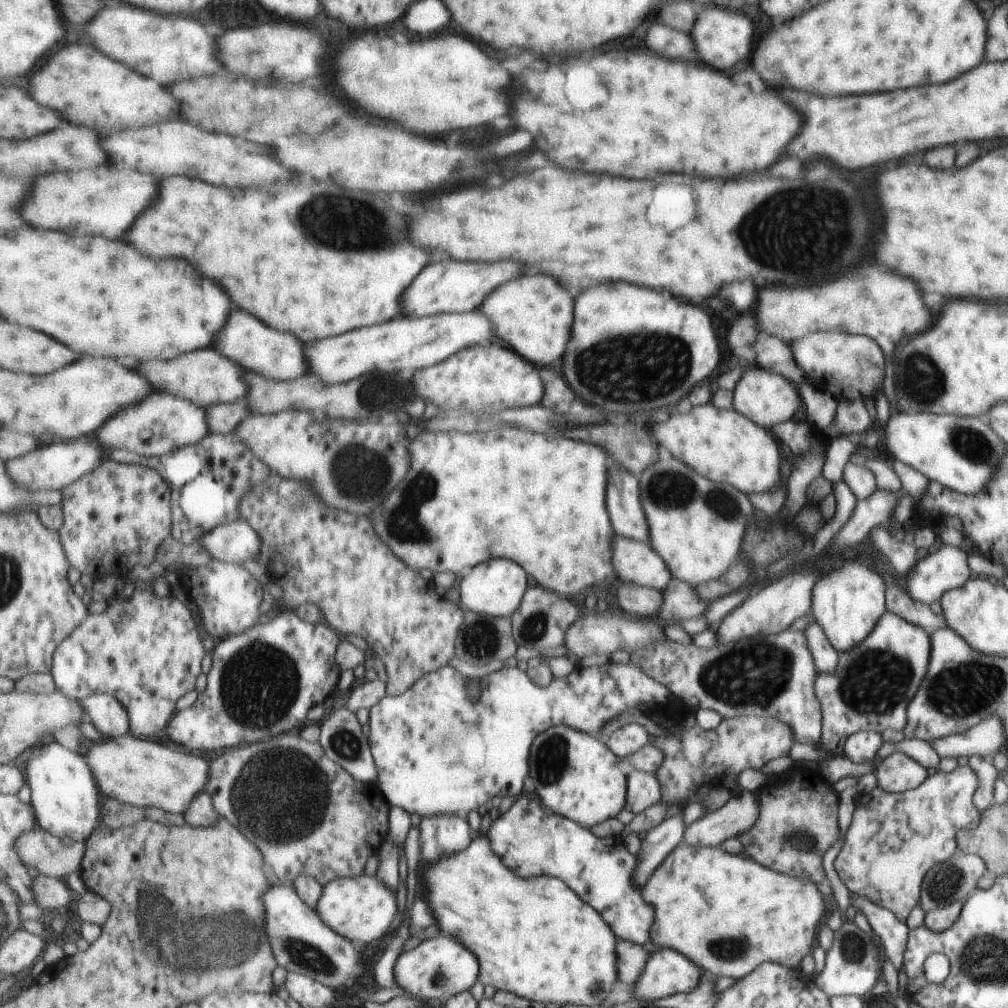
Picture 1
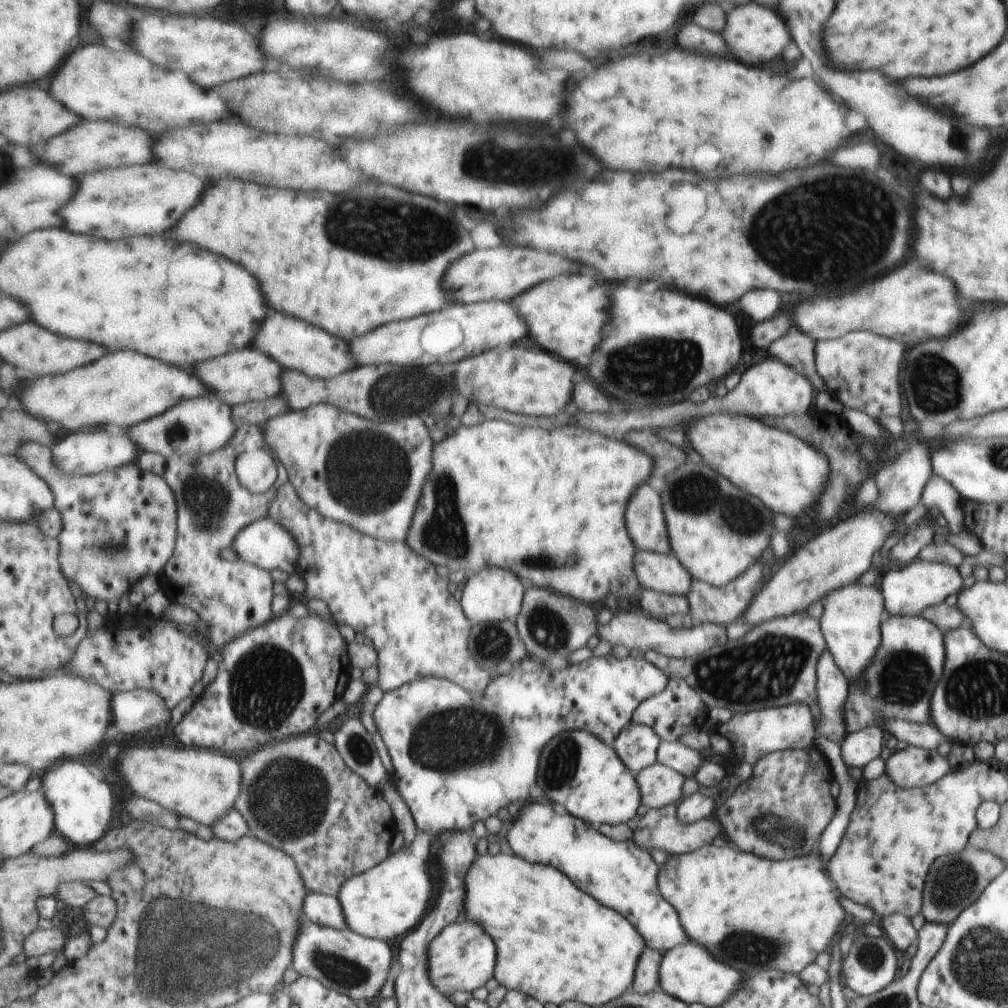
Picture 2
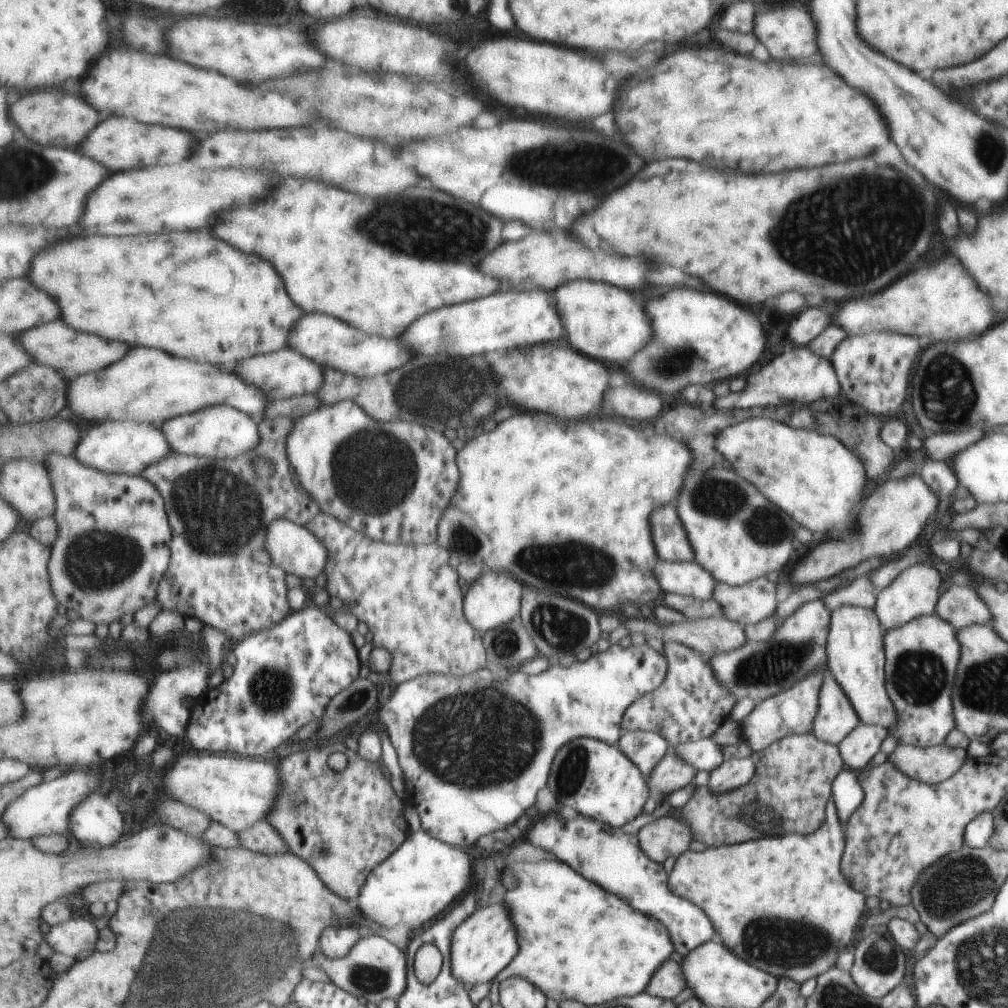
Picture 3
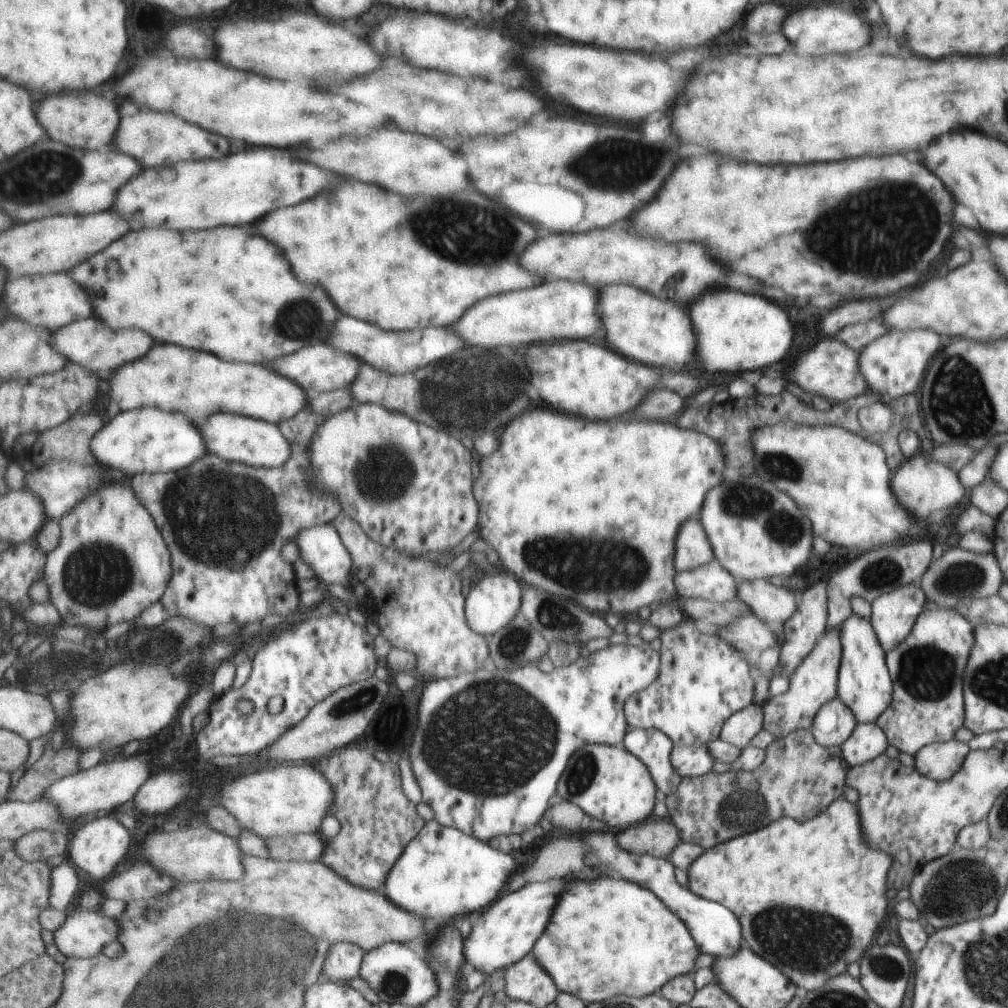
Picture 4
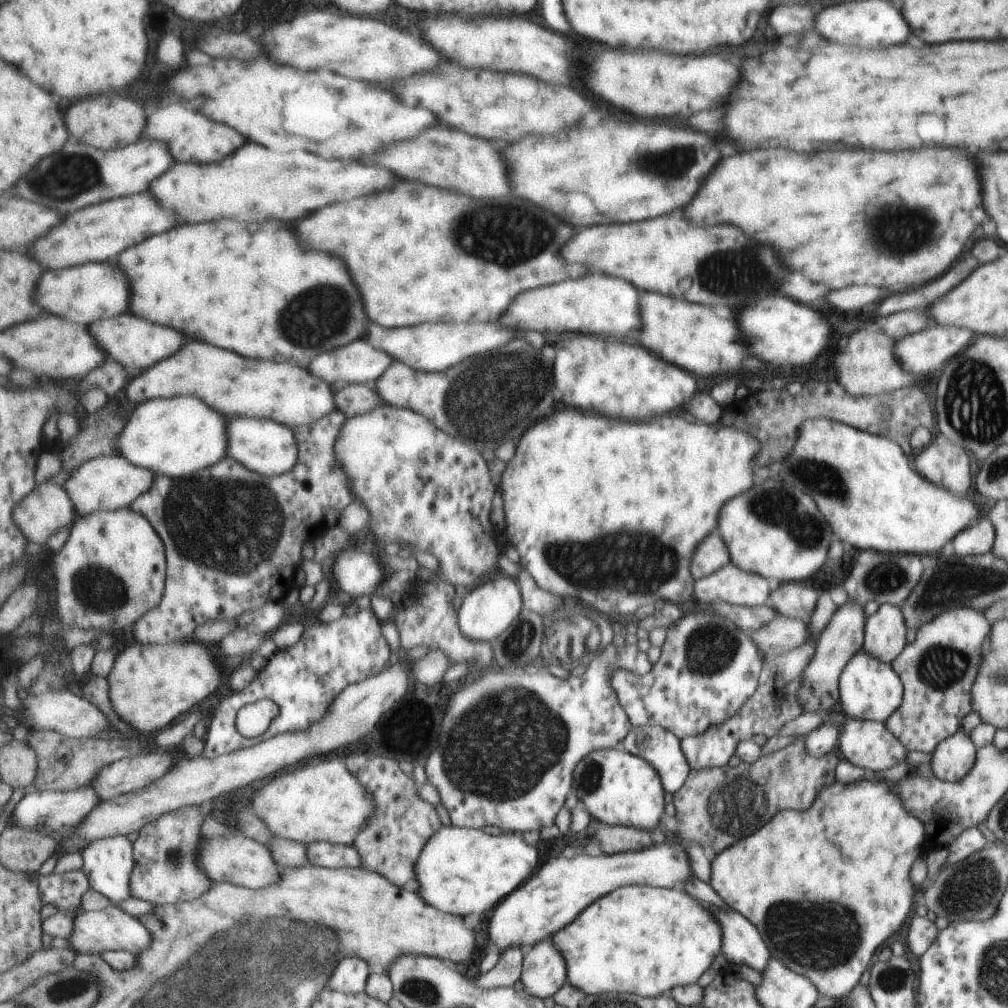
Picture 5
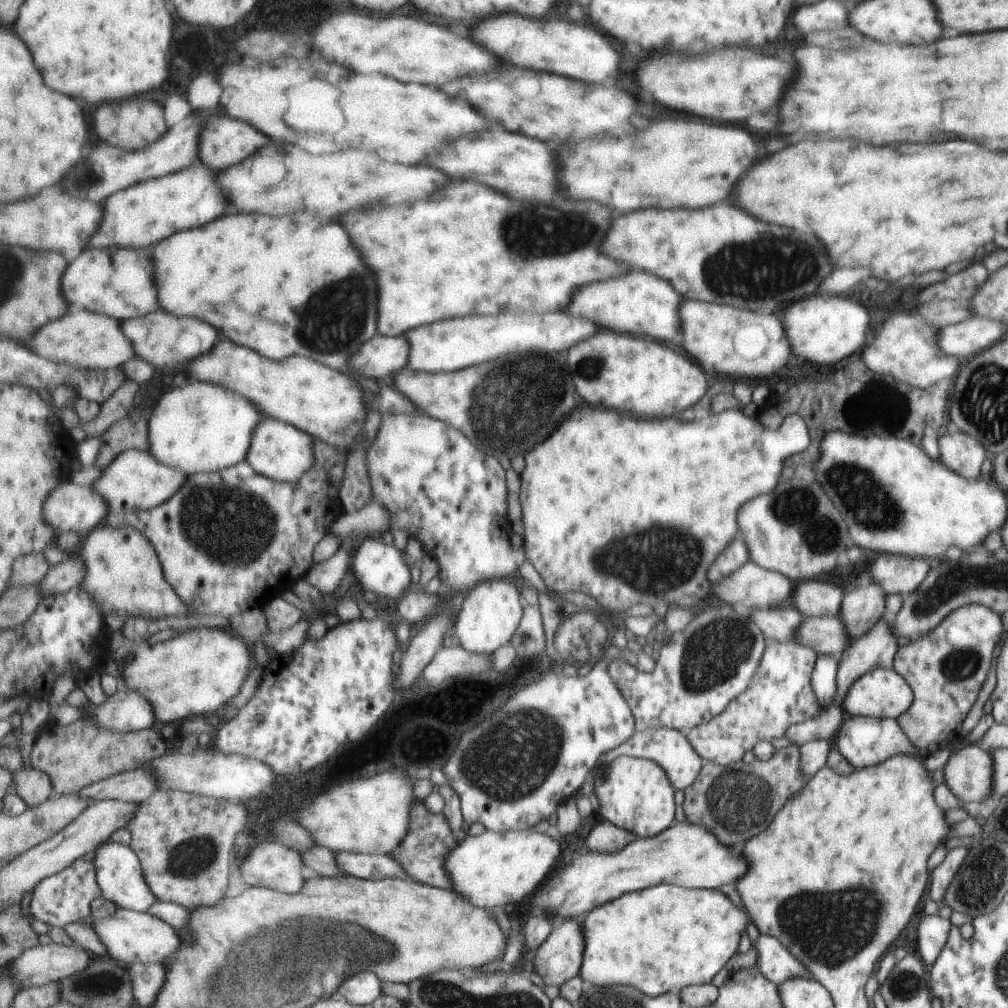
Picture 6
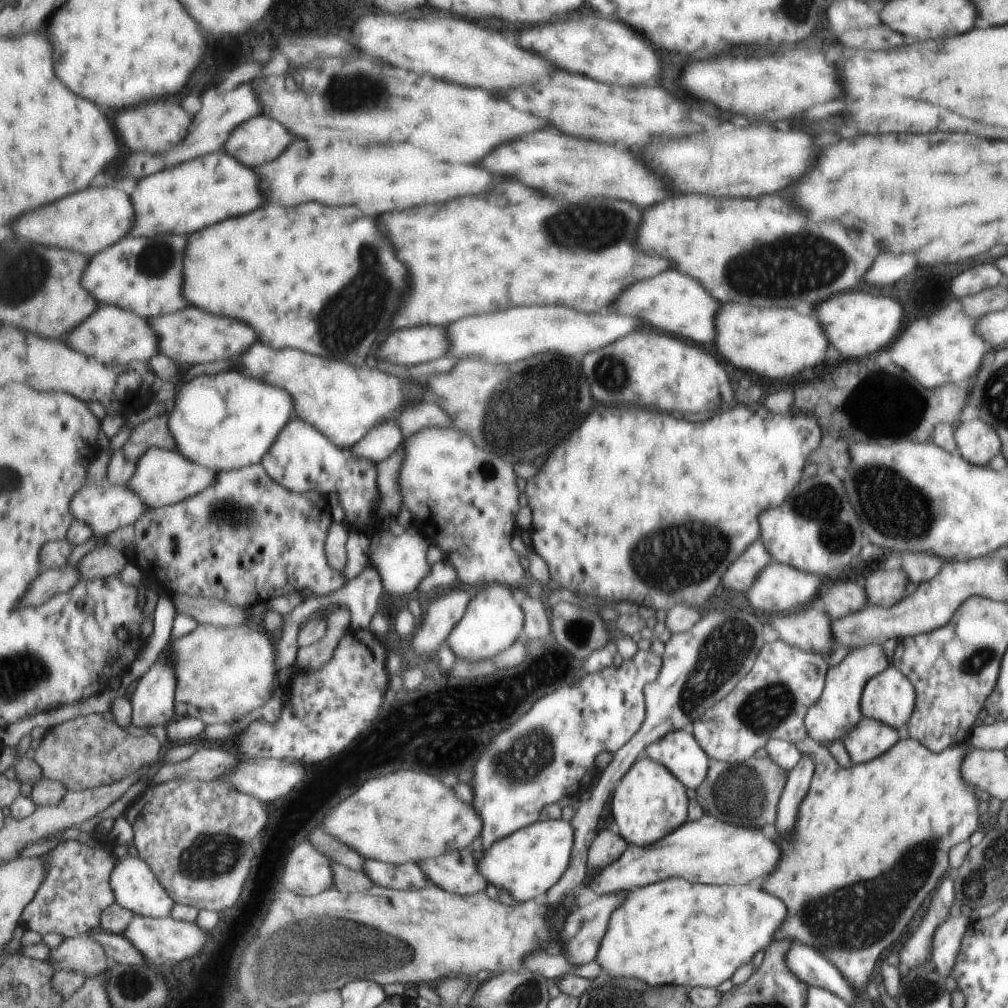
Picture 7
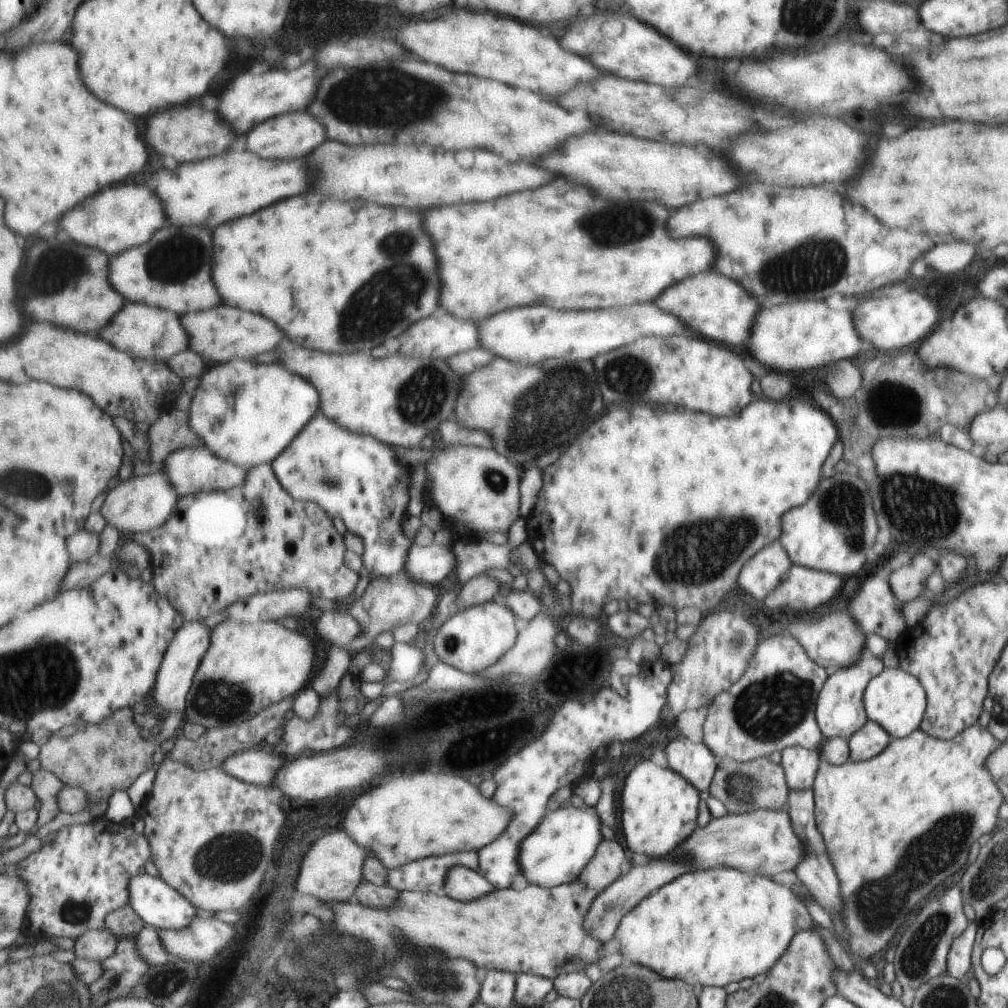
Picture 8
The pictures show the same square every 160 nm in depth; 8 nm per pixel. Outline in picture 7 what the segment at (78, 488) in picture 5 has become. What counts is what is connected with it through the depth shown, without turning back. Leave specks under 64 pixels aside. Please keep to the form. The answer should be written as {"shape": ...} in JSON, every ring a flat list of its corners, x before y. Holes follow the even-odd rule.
{"shape":[[157,446,147,448,147,452,141,456,135,466,136,469,126,484,141,497,147,507,153,509,174,505,202,493,209,489,209,486,213,486,219,476,217,470,191,462,177,450]]}

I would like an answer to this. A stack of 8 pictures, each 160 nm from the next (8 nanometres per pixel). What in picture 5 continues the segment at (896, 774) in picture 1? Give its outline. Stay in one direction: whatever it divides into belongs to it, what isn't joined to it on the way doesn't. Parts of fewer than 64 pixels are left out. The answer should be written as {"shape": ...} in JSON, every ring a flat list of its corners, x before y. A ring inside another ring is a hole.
{"shape":[[961,731,947,736,931,752,928,763,932,775,941,781,960,781,975,764,977,752,971,739]]}

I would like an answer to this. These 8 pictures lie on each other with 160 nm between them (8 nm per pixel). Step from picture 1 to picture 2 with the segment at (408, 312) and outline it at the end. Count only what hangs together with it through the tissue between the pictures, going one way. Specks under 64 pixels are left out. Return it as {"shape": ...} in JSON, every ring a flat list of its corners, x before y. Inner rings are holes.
{"shape":[[499,246,493,250,473,250,457,258,457,262,453,262,453,266,449,266,449,270,445,272,447,276,444,278,444,288,453,292,455,304,466,305,488,300,509,301,541,281,556,277,557,272,563,274,575,268,577,264,565,258,559,258,557,264,557,256,549,252]]}

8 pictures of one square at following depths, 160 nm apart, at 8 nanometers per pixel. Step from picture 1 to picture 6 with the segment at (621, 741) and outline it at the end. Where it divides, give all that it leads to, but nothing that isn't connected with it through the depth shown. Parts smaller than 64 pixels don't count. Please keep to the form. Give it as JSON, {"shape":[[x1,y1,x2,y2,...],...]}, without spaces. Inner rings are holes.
{"shape":[[672,728,645,729,641,732,634,732,633,738,629,738,629,742,623,742,621,746,617,746,617,750,613,750,613,754,605,754,605,756,615,760,615,754,617,756,623,754,620,756,645,758,655,762,668,776,672,786,675,786,676,790,682,791,688,789,696,781,703,768,703,762,696,754,695,748,688,742,687,736]]}

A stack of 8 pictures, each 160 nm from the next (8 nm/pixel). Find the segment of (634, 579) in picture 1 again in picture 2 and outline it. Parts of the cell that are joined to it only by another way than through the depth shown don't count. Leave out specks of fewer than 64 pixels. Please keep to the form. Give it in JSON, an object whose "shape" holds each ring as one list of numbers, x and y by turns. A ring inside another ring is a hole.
{"shape":[[636,551,633,574,637,574,637,582,641,582,643,588,667,595,685,596,693,582,689,572,670,552]]}

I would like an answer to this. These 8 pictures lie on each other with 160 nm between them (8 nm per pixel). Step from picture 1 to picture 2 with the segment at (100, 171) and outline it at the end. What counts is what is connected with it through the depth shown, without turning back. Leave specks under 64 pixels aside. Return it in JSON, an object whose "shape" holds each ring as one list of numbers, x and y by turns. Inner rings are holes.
{"shape":[[121,166,93,174,77,176,79,188,69,204,59,210,65,228,81,234,97,234,99,238,119,240,133,236,163,234,199,202,207,182,187,172,175,172,165,166]]}

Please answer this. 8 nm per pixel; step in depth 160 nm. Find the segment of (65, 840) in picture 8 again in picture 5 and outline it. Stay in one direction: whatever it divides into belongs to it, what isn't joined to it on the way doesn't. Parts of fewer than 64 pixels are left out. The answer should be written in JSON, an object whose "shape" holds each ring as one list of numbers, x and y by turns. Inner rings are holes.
{"shape":[[55,870,49,875,46,874,39,876,39,894,41,894,43,904,55,904,61,912,76,914,82,910,83,897,91,889,92,887,89,879,83,870]]}

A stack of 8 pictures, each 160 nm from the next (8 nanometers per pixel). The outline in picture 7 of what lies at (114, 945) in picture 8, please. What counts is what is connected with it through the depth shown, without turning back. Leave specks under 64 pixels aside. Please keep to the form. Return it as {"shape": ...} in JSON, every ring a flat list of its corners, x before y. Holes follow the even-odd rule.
{"shape":[[91,933,69,937,55,949,50,950,50,962,58,971,73,970,88,978,106,972,111,961,105,948,93,938]]}

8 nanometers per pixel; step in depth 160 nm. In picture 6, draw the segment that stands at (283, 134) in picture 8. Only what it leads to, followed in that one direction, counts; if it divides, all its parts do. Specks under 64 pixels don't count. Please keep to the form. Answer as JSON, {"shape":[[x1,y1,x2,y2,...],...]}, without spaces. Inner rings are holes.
{"shape":[[211,116,207,122,209,142,207,126,203,126,199,156,203,162,213,166,213,170,225,170,229,166,235,166,269,142,265,134,241,120,233,120,227,116]]}

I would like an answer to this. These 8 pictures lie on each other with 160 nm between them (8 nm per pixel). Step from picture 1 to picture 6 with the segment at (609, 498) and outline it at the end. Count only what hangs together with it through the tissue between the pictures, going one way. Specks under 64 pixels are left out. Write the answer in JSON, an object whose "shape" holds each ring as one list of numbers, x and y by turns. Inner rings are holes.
{"shape":[[737,534,729,542,729,546,725,546,725,550,717,556,717,560,707,568,709,582,712,584,721,582,723,578,727,578,733,570,740,569,746,562,749,562,748,548,743,538,740,538,740,534]]}

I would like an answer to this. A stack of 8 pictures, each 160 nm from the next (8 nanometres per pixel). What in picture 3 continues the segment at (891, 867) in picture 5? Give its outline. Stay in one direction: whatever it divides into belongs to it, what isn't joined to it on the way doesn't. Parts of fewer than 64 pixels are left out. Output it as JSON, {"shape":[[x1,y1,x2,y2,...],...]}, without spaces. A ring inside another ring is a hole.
{"shape":[[829,798,829,802,825,804,823,809,825,820,823,820,819,829,809,835,799,835,797,833,787,833,786,835,765,838,765,840,743,841,734,845,721,845,718,847,710,847,706,850,687,851,676,857,672,870,668,875,668,887,674,895,688,899,690,903,700,907,706,915,708,921,712,924,715,938,721,941,737,958,749,963,751,966,759,970,765,971,774,977,787,977,795,982,805,982,808,978,815,978,820,972,834,966,837,953,847,950,847,944,851,942,855,930,857,930,857,922,863,914,865,908,865,898,862,893,855,891,840,873,840,858,844,852,844,830,840,820,836,817,836,806,833,798]]}

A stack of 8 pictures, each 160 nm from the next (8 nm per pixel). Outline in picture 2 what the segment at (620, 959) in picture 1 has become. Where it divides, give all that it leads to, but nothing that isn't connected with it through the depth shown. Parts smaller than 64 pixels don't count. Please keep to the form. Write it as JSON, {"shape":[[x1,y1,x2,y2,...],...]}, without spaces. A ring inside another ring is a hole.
{"shape":[[645,947,641,958,637,960,636,977,631,990,641,994,649,994,659,989,659,969,663,954]]}

